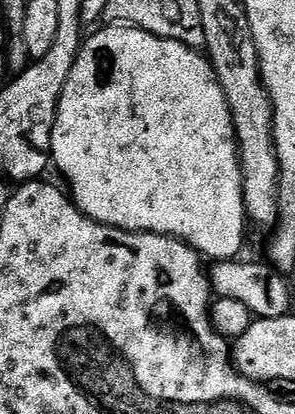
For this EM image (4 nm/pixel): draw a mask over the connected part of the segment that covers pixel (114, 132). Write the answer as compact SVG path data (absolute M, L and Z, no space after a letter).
M109 24L104 27L98 34L93 34L84 39L81 51L77 57L75 68L71 68L71 76L67 80L67 84L63 88L63 96L59 100L59 112L55 120L55 128L53 129L53 152L51 155L52 165L57 166L59 173L65 177L64 185L67 187L68 193L71 195L73 202L80 210L91 220L95 220L104 226L114 226L116 230L136 230L138 234L168 234L171 238L178 238L181 242L193 247L198 254L209 260L233 260L238 257L237 254L241 250L241 245L245 242L245 222L247 223L247 215L245 212L245 197L243 196L243 176L241 175L241 152L237 149L237 132L233 127L233 116L231 108L227 102L227 96L223 92L223 88L217 79L217 73L213 70L213 65L209 63L208 57L200 49L185 46L181 42L176 42L170 38L160 38L146 30L136 30L133 26L119 26Z

